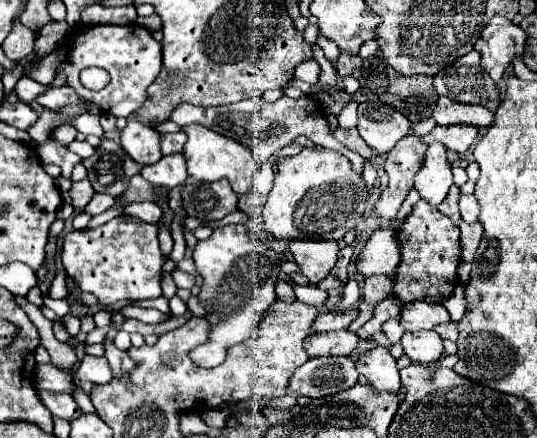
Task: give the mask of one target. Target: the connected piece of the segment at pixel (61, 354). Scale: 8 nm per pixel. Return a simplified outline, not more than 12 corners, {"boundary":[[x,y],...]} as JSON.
{"boundary":[[16,297],[40,333],[52,365],[72,369],[78,361],[68,343],[54,339],[52,321],[28,299]]}

